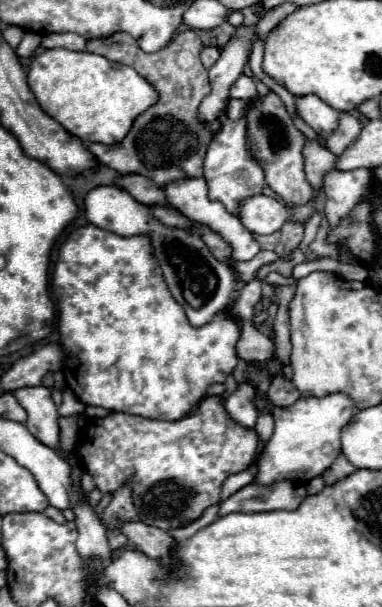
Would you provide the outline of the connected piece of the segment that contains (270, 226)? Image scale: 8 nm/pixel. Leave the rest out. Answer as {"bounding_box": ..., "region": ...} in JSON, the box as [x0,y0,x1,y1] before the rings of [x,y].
{"bounding_box":[238,194,288,234],"region":[[[256,194],[240,202],[238,218],[252,234],[274,234],[288,220],[288,210],[282,202]]]}

